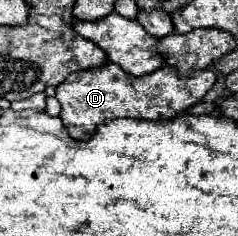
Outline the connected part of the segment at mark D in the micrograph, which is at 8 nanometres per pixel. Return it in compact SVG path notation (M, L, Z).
M106 63L96 69L72 73L64 83L56 87L56 99L62 105L60 119L68 129L70 137L76 141L88 141L96 133L96 127L106 123L108 119L128 117L146 121L170 121L192 105L196 105L198 101L202 101L214 83L216 73L212 69L202 69L194 77L182 79L172 67L162 65L160 69L144 77L130 77L122 71L120 65Z

